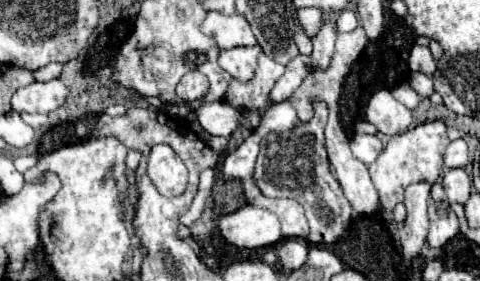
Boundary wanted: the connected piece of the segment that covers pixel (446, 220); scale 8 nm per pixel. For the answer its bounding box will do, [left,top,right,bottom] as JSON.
[427,202,459,248]

